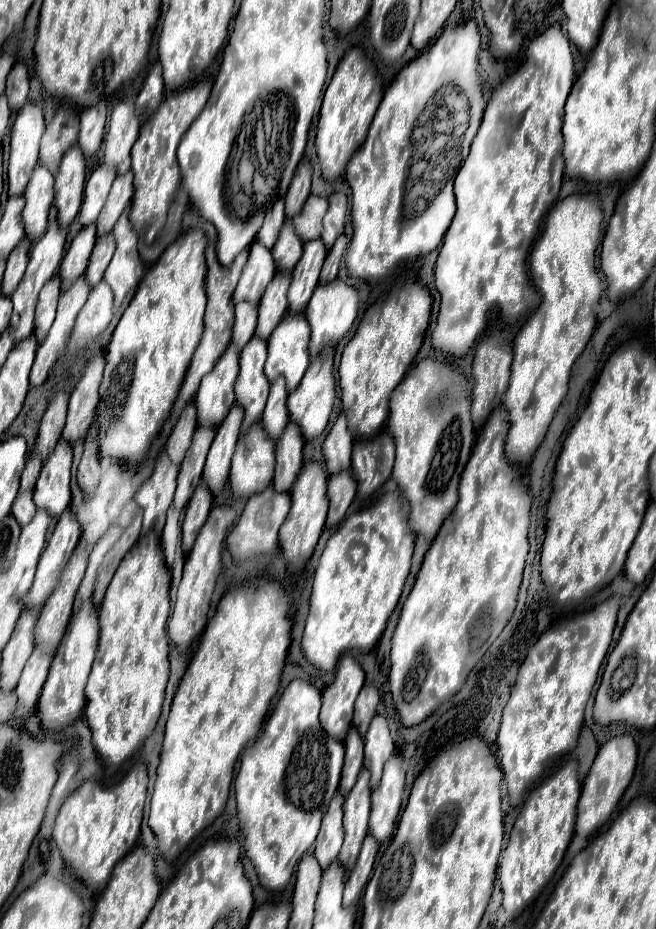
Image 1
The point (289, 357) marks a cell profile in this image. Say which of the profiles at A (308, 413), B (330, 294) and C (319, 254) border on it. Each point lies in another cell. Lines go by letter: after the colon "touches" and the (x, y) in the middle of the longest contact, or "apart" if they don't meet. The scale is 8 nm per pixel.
A: touches (302, 376)
B: touches (309, 335)
C: touches (295, 313)

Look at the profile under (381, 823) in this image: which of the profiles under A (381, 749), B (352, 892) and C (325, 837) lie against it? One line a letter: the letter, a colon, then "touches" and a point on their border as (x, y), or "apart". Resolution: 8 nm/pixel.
A: touches (382, 771)
B: touches (373, 837)
C: apart

